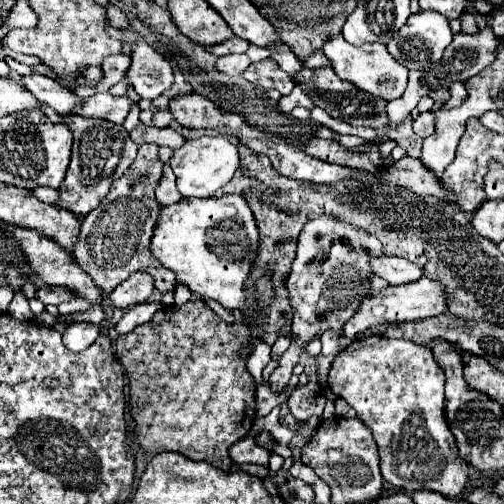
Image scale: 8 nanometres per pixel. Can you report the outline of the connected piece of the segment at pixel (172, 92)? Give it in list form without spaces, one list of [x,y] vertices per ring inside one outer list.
[[[175,71],[174,83],[163,95],[169,97],[169,99],[173,99],[173,97],[177,97],[177,95],[189,95],[189,93],[193,93],[193,87],[187,83],[181,71]]]

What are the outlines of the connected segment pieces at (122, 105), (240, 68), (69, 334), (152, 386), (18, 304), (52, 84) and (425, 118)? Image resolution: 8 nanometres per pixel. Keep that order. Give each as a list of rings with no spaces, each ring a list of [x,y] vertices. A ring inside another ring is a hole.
[[[95,93],[85,101],[75,113],[83,117],[99,117],[109,119],[113,123],[123,123],[133,107],[133,101],[129,97],[113,97],[109,93]]]
[[[225,55],[217,59],[217,69],[227,73],[227,75],[241,75],[249,67],[249,57],[247,55]]]
[[[73,323],[63,331],[63,343],[73,353],[85,351],[97,337],[99,337],[99,325],[93,323]]]
[[[195,293],[191,295],[191,299],[185,303],[185,305],[171,305],[171,307],[161,307],[153,317],[151,321],[135,327],[131,333],[127,335],[119,335],[117,341],[115,341],[115,355],[117,359],[121,361],[123,369],[125,369],[125,377],[129,379],[129,393],[131,393],[131,415],[133,415],[133,421],[135,421],[135,431],[137,431],[137,439],[141,443],[141,447],[145,451],[151,451],[151,453],[161,453],[161,451],[177,451],[193,461],[207,461],[219,469],[231,469],[233,461],[229,459],[229,447],[243,439],[251,427],[253,427],[253,421],[255,421],[255,381],[251,377],[251,373],[247,373],[245,369],[245,363],[243,359],[239,357],[239,349],[241,345],[247,343],[247,339],[253,335],[253,329],[247,325],[247,323],[235,323],[235,325],[227,325],[221,317],[217,317],[209,307],[205,307],[205,301],[201,297],[197,297]],[[157,409],[167,409],[167,415],[157,415]]]
[[[21,289],[15,291],[15,297],[13,297],[11,305],[9,305],[9,313],[11,313],[15,319],[31,319],[31,317],[33,317],[33,313],[31,313],[31,309],[29,309],[29,299],[23,297]]]
[[[31,73],[31,75],[23,77],[23,83],[41,103],[49,105],[57,113],[73,113],[73,109],[77,109],[77,105],[81,105],[81,101],[85,101],[75,91],[71,91],[71,89],[59,85],[55,79],[49,79],[39,73]]]
[[[419,113],[419,117],[413,121],[413,131],[417,135],[431,135],[435,129],[431,113]]]

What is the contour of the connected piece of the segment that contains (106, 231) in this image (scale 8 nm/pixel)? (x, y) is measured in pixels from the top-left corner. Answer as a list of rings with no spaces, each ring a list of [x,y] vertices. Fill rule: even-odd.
[[[139,145],[139,153],[133,165],[129,165],[123,177],[113,181],[101,205],[93,209],[93,213],[89,213],[81,223],[79,243],[75,245],[75,259],[79,261],[79,267],[89,277],[93,277],[93,283],[105,295],[109,295],[121,281],[125,281],[135,271],[151,273],[155,279],[155,289],[159,289],[161,293],[169,293],[177,285],[173,271],[165,269],[149,249],[153,229],[161,211],[161,205],[155,197],[155,187],[163,177],[163,167],[165,163],[159,159],[159,145]],[[143,177],[147,177],[147,181]]]

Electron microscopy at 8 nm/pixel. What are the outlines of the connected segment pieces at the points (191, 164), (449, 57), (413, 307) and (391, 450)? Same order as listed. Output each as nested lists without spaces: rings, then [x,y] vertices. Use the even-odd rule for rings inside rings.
[[[199,137],[187,141],[183,147],[175,149],[173,157],[169,159],[169,167],[177,177],[177,189],[183,197],[211,197],[215,195],[235,173],[237,161],[237,147],[227,137]]]
[[[487,27],[481,29],[481,31],[475,33],[475,35],[467,35],[467,33],[457,33],[457,35],[453,35],[453,41],[451,41],[451,45],[445,49],[443,59],[441,59],[437,65],[429,67],[429,69],[411,71],[411,73],[409,73],[409,85],[407,85],[405,93],[403,93],[399,99],[393,99],[393,101],[387,103],[385,111],[387,111],[387,121],[389,121],[389,125],[391,125],[391,123],[401,123],[401,121],[405,121],[407,115],[409,115],[409,111],[413,111],[413,109],[417,107],[417,103],[419,103],[421,97],[425,97],[425,95],[429,95],[429,93],[433,93],[433,91],[437,91],[437,89],[441,89],[441,87],[449,89],[453,83],[457,83],[457,81],[463,83],[463,81],[467,81],[469,77],[473,77],[473,75],[477,75],[479,71],[483,71],[485,65],[489,65],[489,63],[495,59],[495,49],[497,49],[497,39],[495,39],[493,31],[487,29]]]
[[[421,277],[415,283],[407,283],[407,285],[397,285],[397,287],[387,287],[383,291],[377,293],[369,293],[369,297],[361,303],[359,311],[345,323],[343,333],[349,335],[357,335],[361,331],[365,331],[367,327],[379,325],[383,321],[417,321],[417,319],[429,319],[429,317],[437,317],[441,313],[447,311],[447,291],[441,285],[441,281],[433,281],[427,277]]]
[[[379,335],[357,339],[335,357],[327,383],[329,389],[337,397],[345,399],[357,411],[357,417],[371,429],[373,439],[379,445],[381,473],[387,483],[407,491],[429,489],[445,497],[459,497],[463,493],[465,483],[469,481],[469,463],[459,457],[455,437],[449,431],[443,401],[445,373],[433,359],[429,347],[405,339],[387,339]]]

